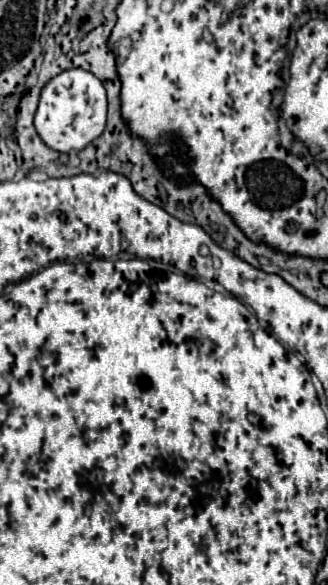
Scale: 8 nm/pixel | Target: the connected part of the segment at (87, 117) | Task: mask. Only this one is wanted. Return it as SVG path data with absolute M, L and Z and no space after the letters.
M80 68L66 70L54 76L42 90L40 104L34 116L38 136L58 152L80 152L92 140L96 140L106 126L106 90L102 82Z

